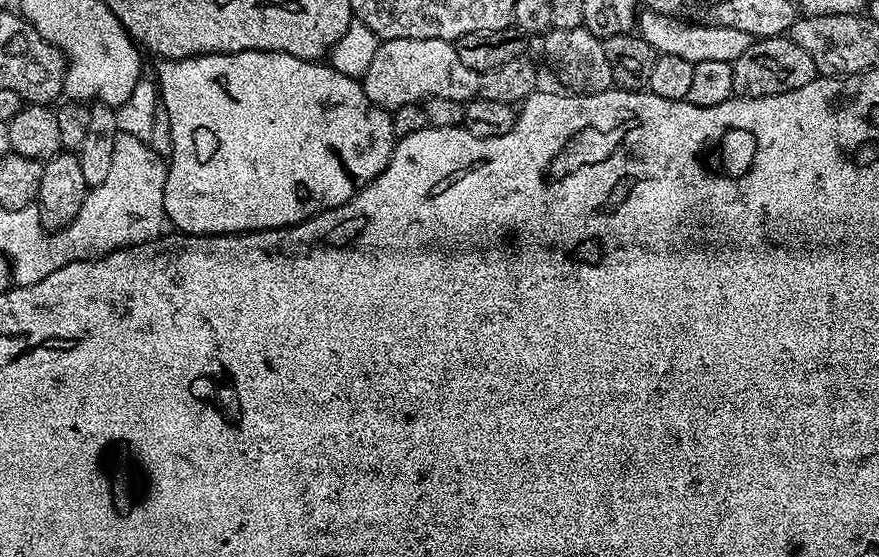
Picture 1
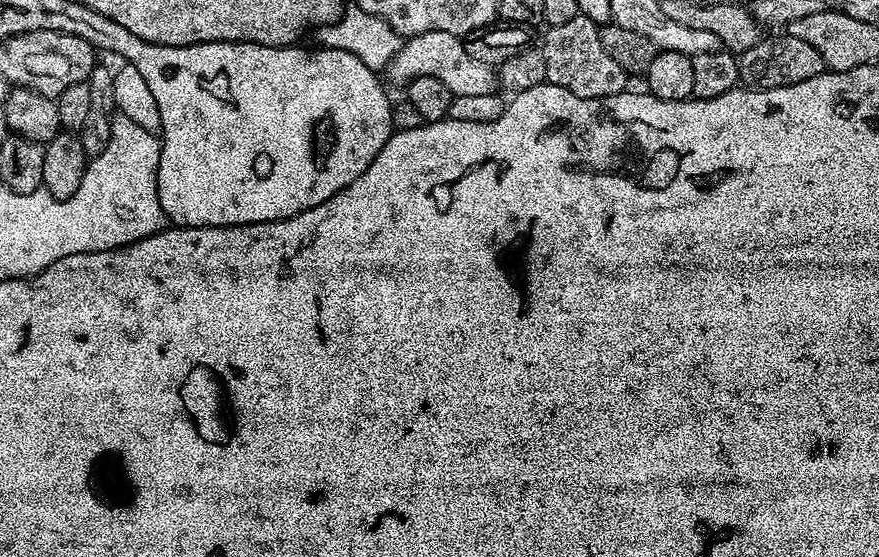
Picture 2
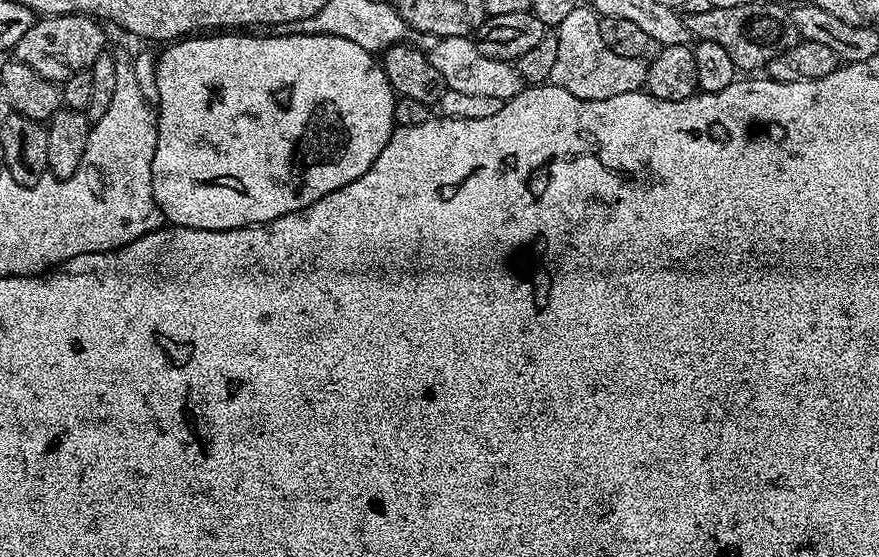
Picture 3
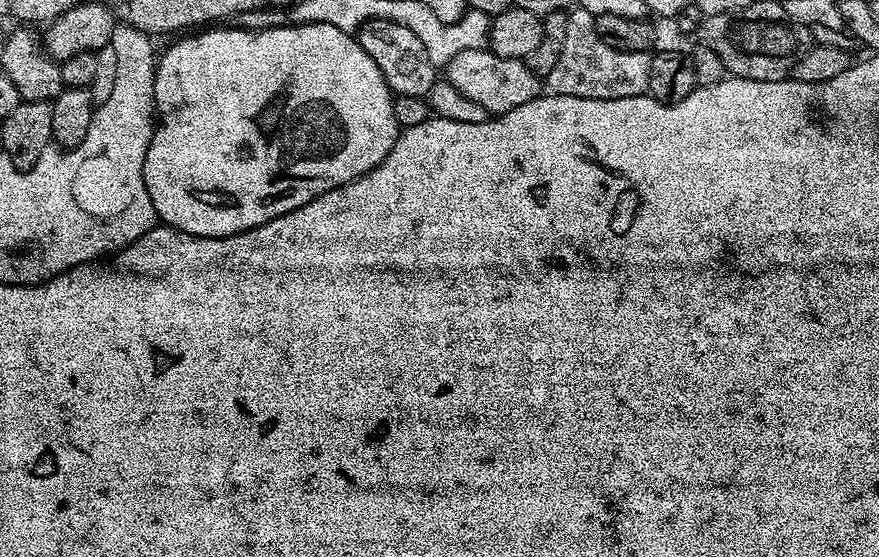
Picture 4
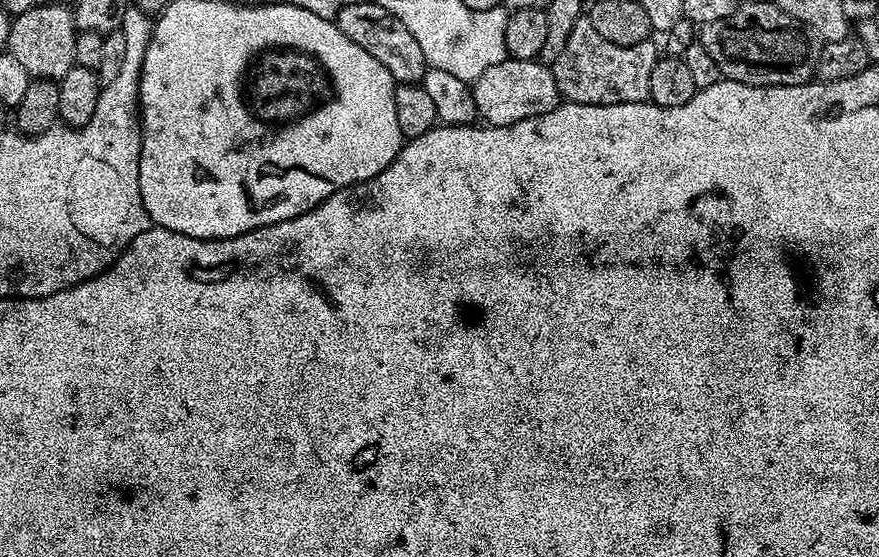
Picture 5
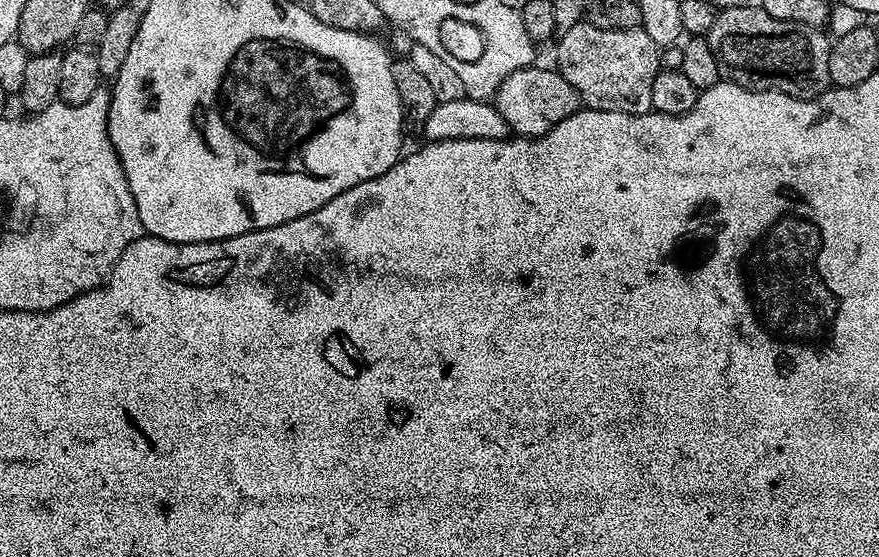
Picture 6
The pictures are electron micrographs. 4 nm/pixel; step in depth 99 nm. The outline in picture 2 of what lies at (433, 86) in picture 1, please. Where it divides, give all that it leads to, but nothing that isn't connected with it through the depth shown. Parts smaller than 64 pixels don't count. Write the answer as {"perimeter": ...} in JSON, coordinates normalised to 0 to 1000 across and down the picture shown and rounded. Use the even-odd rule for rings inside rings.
{"perimeter":[[[489,54],[489,61],[463,66],[456,77],[453,97],[448,97],[448,104],[441,115],[439,135],[455,154],[481,136],[498,140],[498,147],[511,158],[515,172],[557,169],[567,158],[565,124],[553,111],[544,111],[544,104],[538,104],[536,97],[530,97],[528,72],[503,54]]]}

